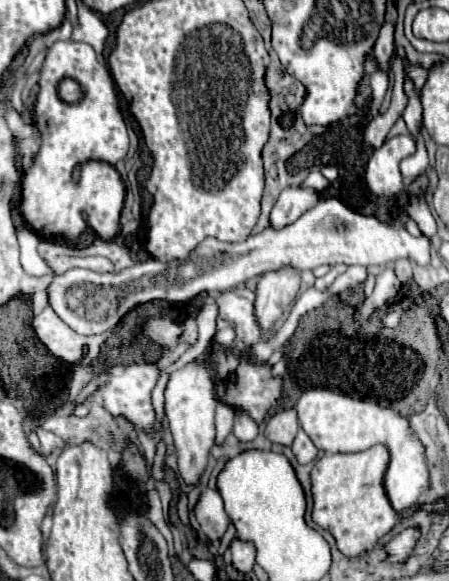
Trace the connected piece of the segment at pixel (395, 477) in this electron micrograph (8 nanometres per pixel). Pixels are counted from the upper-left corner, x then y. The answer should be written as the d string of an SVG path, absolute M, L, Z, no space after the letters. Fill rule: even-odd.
M307 390L297 400L297 416L301 428L323 452L361 452L375 444L385 444L391 452L389 470L385 476L385 490L395 510L405 510L419 502L421 494L429 486L429 472L421 442L413 436L405 418L389 408L381 408L367 400L353 400L351 396L337 394L333 390Z

